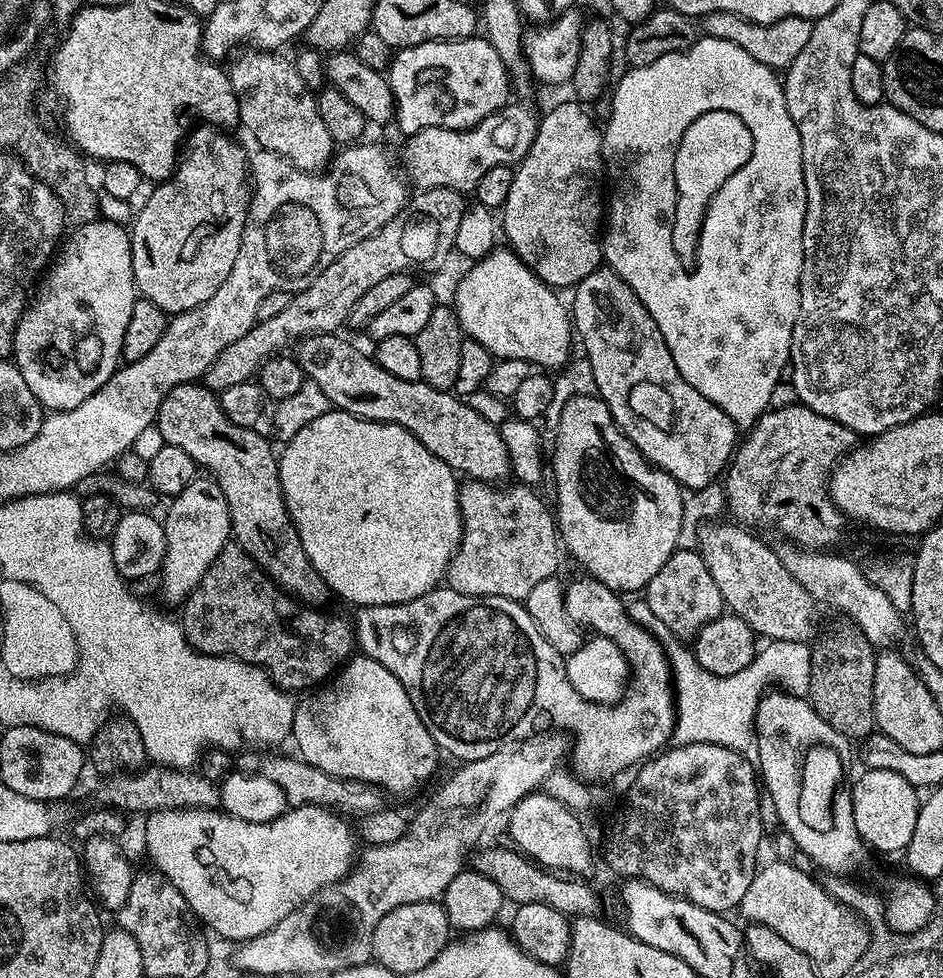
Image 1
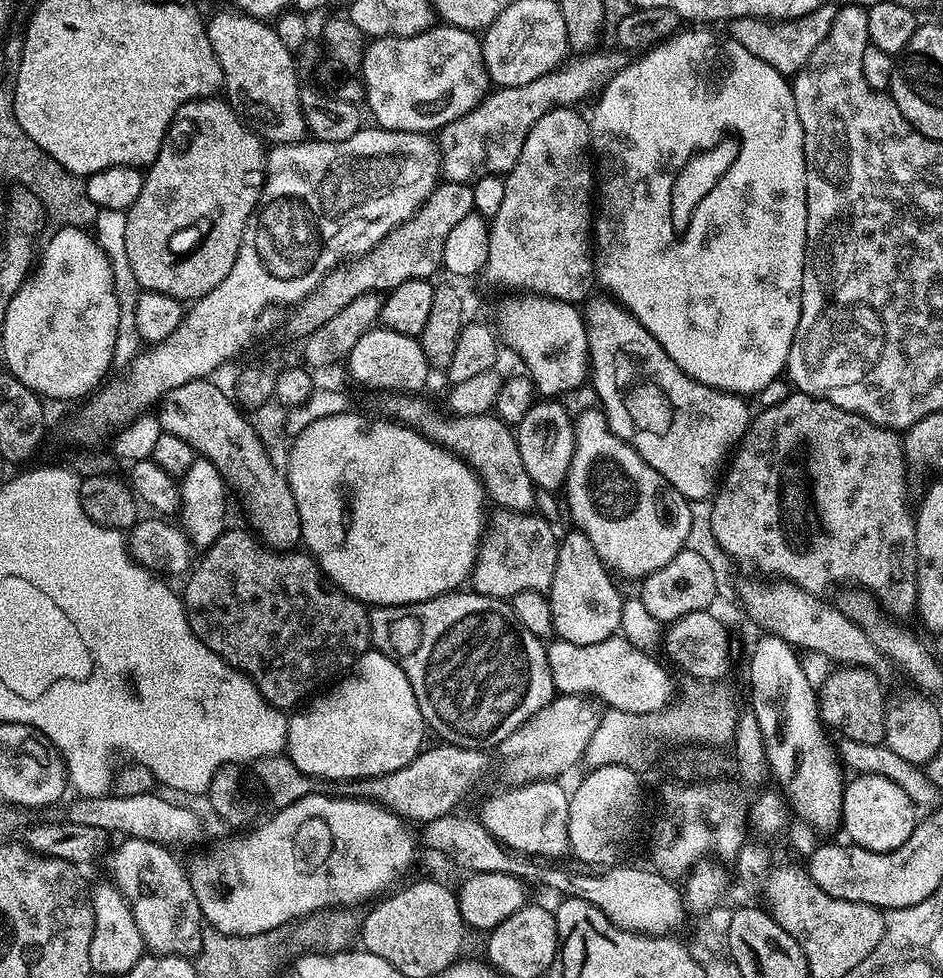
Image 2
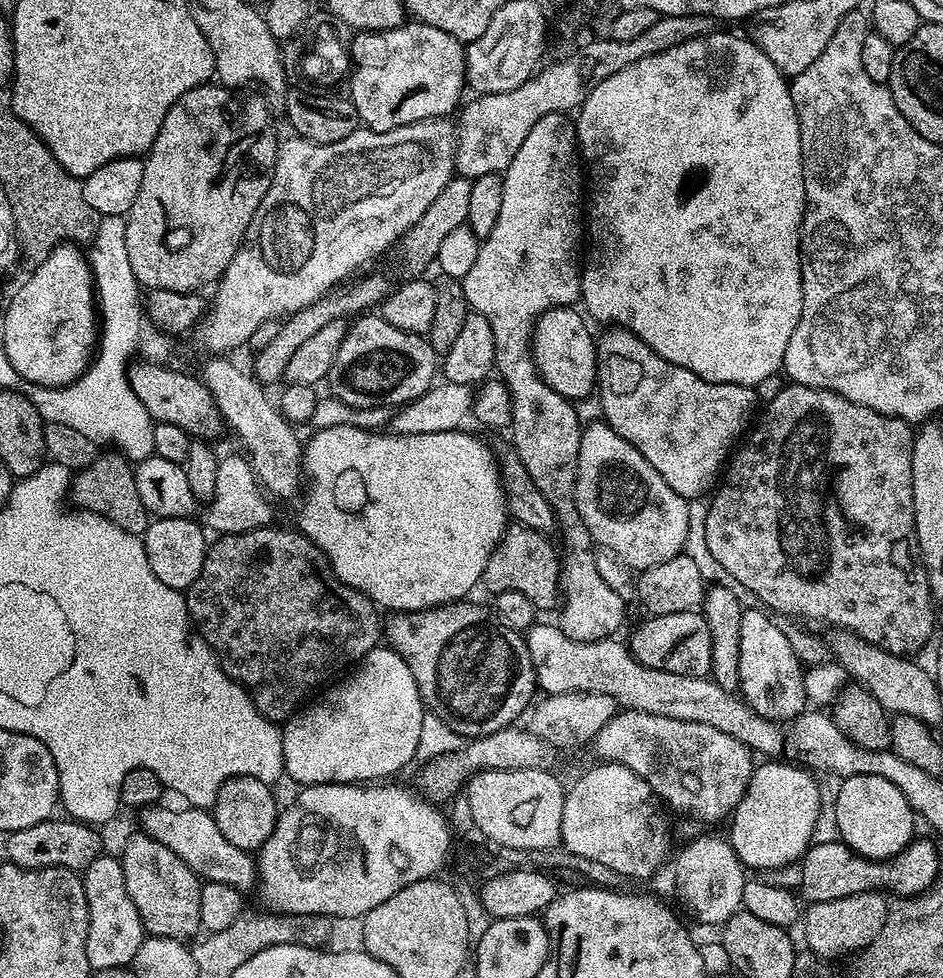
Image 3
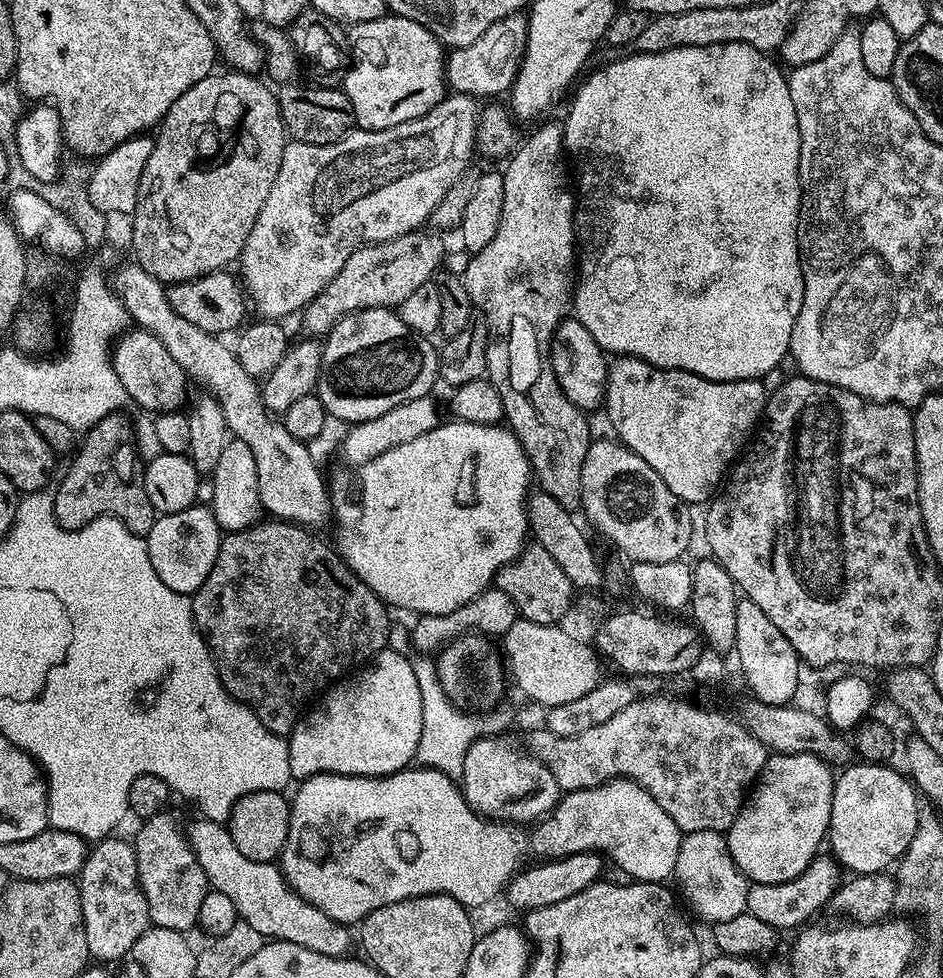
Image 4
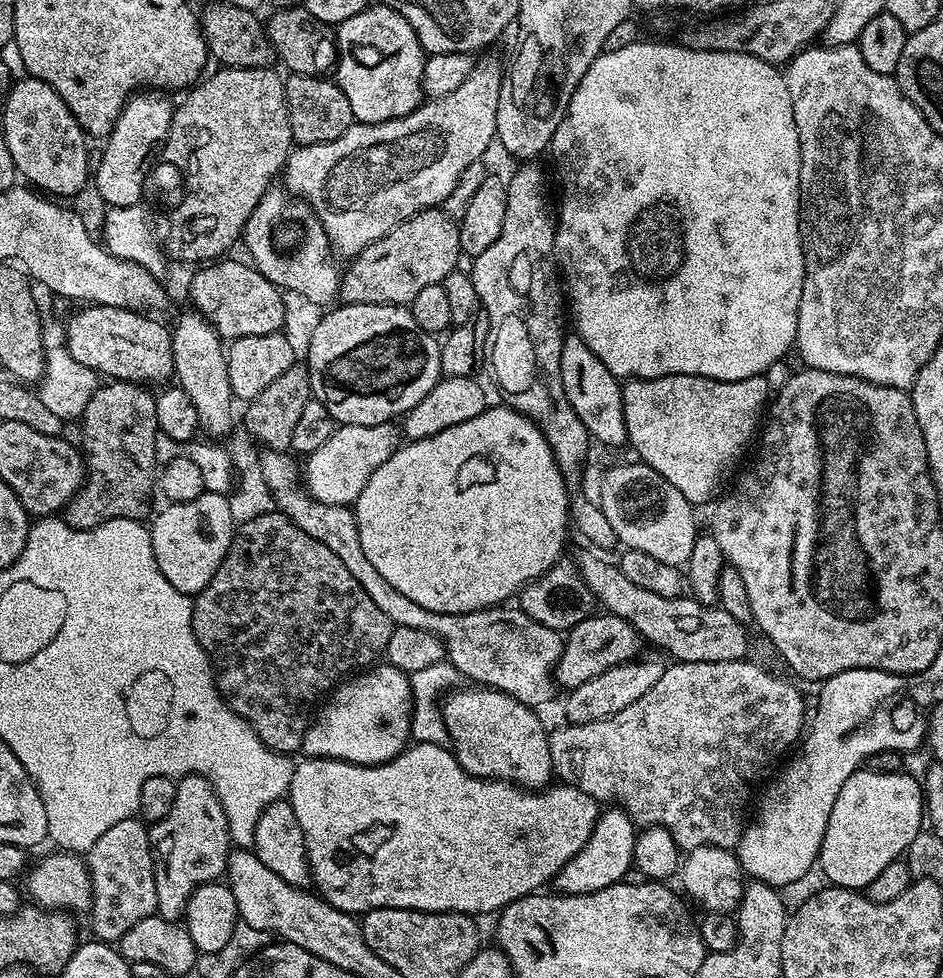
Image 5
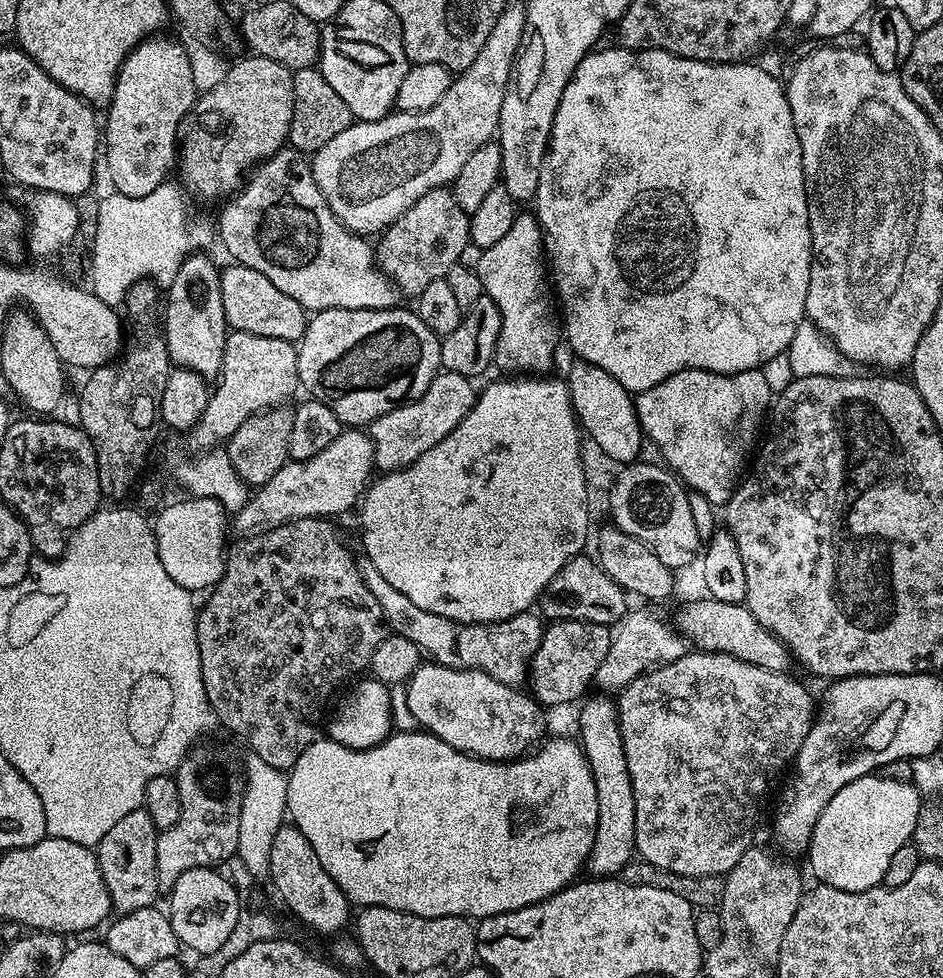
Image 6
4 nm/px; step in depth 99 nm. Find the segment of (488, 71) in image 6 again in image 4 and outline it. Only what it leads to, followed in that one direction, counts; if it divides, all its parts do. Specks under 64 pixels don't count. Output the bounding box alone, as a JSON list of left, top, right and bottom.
[238,94,482,318]

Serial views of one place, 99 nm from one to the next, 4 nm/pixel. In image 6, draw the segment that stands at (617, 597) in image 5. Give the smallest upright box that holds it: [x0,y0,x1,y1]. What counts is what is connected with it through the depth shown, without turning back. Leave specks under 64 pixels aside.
[674,598,794,672]

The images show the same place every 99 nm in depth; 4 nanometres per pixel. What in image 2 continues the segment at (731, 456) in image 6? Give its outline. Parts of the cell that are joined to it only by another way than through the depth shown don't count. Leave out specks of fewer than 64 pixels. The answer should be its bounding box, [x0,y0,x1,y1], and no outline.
[582,294,749,499]

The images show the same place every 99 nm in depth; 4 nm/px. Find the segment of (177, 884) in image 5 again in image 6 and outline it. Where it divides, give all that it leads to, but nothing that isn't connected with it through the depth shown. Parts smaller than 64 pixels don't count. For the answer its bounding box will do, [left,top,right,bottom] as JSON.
[156,742,246,890]

